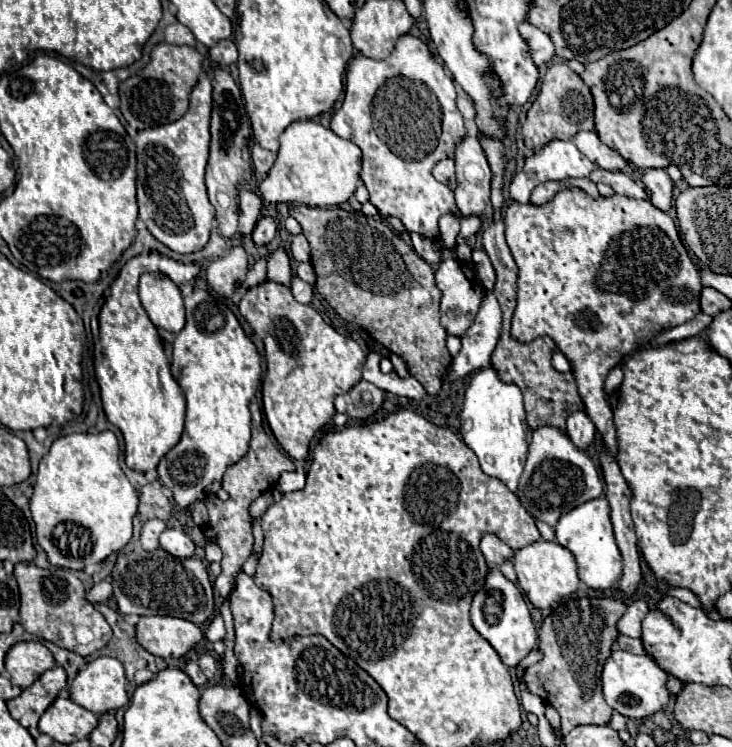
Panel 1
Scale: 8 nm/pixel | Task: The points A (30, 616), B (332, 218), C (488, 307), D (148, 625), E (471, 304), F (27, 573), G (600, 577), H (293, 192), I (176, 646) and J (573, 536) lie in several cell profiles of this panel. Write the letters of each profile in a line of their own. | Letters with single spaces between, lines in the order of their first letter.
A F
B
C
D I
E
G J
H

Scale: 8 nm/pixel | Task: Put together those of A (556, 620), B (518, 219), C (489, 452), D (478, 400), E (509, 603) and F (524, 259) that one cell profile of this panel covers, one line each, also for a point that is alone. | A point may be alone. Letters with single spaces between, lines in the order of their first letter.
A
B F
C D
E

